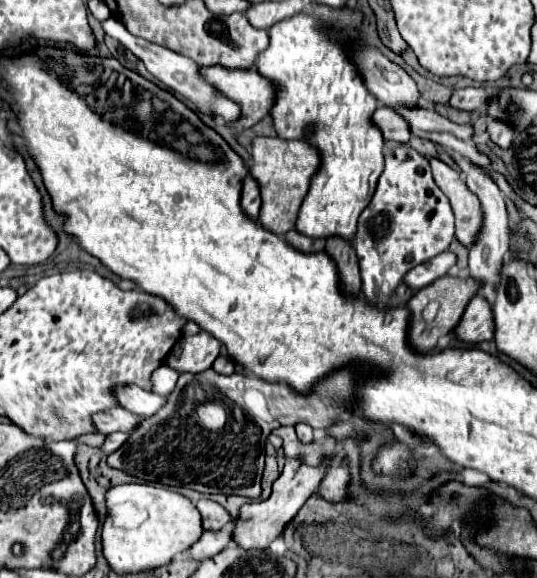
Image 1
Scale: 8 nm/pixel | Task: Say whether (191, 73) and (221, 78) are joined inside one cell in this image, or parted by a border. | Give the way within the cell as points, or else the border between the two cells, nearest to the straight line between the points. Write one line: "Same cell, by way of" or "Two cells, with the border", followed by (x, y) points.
Two cells, with the border (202, 67), (202, 76), (219, 91), (222, 91), (229, 99), (232, 99), (241, 106), (243, 116), (237, 122), (234, 122), (231, 127)

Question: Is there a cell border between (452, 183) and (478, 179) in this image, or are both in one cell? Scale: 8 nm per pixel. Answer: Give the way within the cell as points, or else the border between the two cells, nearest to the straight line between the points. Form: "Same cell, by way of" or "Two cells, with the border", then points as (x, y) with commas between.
Two cells, with the border (460, 173), (467, 187), (477, 194), (483, 212), (482, 229), (478, 234), (477, 242), (474, 242), (474, 245), (468, 246), (468, 248)

